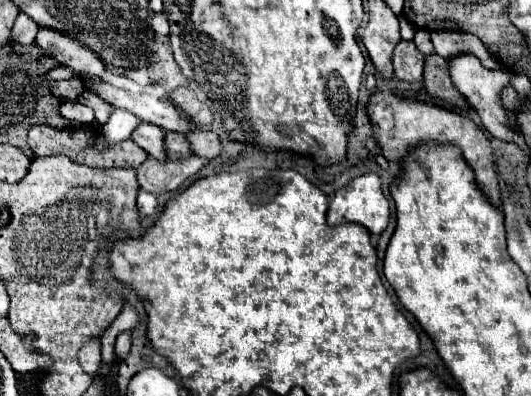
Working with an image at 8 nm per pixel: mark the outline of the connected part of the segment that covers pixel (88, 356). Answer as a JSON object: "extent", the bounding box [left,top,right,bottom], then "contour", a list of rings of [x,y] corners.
{"extent":[77,338,101,374],"contour":[[[93,338],[93,340],[87,340],[85,346],[79,350],[77,354],[77,360],[81,364],[81,368],[87,372],[87,374],[97,374],[99,366],[101,366],[101,342],[99,338]]]}

